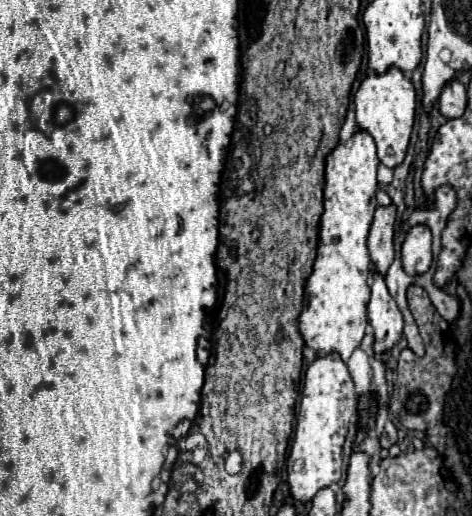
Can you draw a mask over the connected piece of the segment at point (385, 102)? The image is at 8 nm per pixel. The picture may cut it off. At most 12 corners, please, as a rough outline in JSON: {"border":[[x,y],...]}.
{"border":[[397,69],[363,79],[357,129],[389,169],[403,163],[415,87]]}

